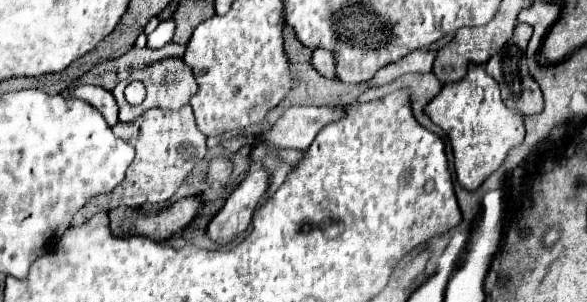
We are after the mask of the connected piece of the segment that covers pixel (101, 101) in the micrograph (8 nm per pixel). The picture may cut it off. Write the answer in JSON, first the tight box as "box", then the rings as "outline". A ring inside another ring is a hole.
{"box":[71,85,119,127],"outline":[[[79,85],[77,89],[71,91],[71,95],[77,97],[77,99],[83,99],[87,103],[91,103],[93,107],[97,107],[103,113],[103,117],[105,117],[105,121],[107,121],[109,127],[113,127],[119,121],[117,119],[119,107],[117,107],[117,101],[115,101],[115,97],[113,97],[111,91],[107,91],[103,87],[97,87],[97,85]]]}

